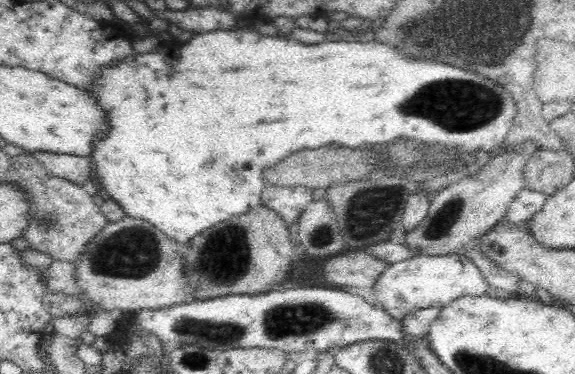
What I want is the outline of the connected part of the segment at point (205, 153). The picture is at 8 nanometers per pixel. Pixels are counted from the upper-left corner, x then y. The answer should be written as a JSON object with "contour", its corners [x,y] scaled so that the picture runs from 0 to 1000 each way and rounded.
{"contour":[[[437,70],[348,88],[348,96],[337,96],[327,118],[313,123],[310,150],[299,150],[299,123],[292,128],[292,118],[282,118],[268,139],[237,144],[237,150],[205,160],[191,182],[177,182],[157,246],[167,262],[167,273],[184,294],[184,310],[188,310],[188,348],[181,353],[177,369],[163,374],[160,385],[163,390],[160,428],[167,444],[165,460],[172,497],[177,497],[177,508],[191,521],[193,535],[202,537],[216,559],[219,580],[257,594],[292,636],[313,652],[330,652],[330,642],[341,626],[355,620],[362,604],[372,604],[376,594],[428,572],[431,561],[452,551],[456,545],[452,519],[463,497],[456,476],[459,449],[483,439],[490,422],[518,401],[548,398],[576,385],[591,385],[605,396],[657,393],[664,382],[678,382],[690,369],[706,369],[732,374],[737,382],[762,380],[790,390],[810,417],[835,396],[854,406],[866,390],[873,390],[899,307],[897,270],[889,251],[864,219],[826,193],[795,176],[765,171],[765,166],[717,160],[654,107],[650,112],[598,112],[595,107],[595,112],[522,118],[522,112],[483,102],[483,96],[452,96],[452,86],[442,86]]]}

